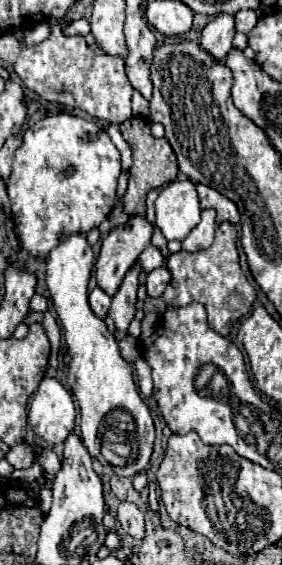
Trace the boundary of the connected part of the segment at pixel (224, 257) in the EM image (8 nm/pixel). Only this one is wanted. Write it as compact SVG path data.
M222 222L216 228L216 238L210 248L200 252L180 250L176 254L170 254L166 260L166 268L172 274L172 282L168 290L162 294L164 302L172 308L188 306L190 302L200 302L208 312L210 326L222 336L228 336L232 324L244 318L252 310L252 304L256 300L256 290L240 270L238 250L236 250L236 228L230 222Z

